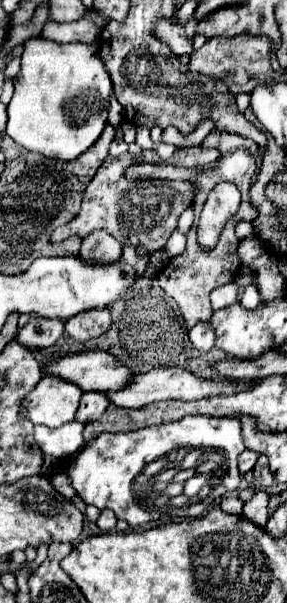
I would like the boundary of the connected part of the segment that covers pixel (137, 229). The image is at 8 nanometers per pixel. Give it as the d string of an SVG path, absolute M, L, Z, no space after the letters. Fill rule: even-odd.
M122 158L104 160L104 164L98 168L96 176L88 184L88 190L84 192L80 214L74 220L70 220L68 224L62 224L52 232L50 240L54 244L58 244L74 234L84 238L86 234L90 234L92 230L98 230L98 228L108 230L120 244L124 244L126 240L130 240L134 246L144 244L148 248L148 252L154 252L166 244L170 234L176 230L180 214L192 204L194 194L186 194L186 182L124 180L126 166L128 166L128 162L122 162ZM186 198L190 198L190 202L186 202Z

